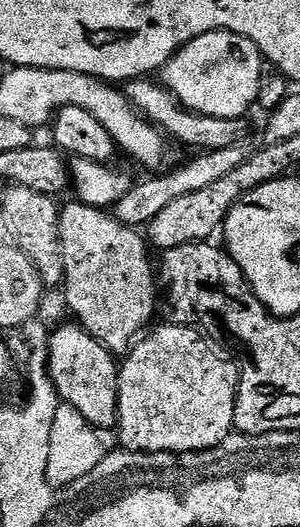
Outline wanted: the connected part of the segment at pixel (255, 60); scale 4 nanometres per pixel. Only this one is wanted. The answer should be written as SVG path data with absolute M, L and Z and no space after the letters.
M210 30L185 44L163 65L161 77L162 85L175 93L178 100L186 110L192 110L195 114L205 116L217 116L218 118L243 118L246 110L257 103L257 88L261 80L261 72L265 65L265 59L259 53L259 46L253 44L240 34L234 34L231 30Z

